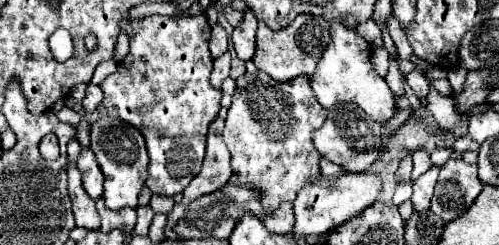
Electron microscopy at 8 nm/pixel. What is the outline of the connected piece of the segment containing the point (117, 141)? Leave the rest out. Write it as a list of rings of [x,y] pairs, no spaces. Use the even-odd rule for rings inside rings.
[[[105,115],[91,125],[91,149],[105,175],[105,193],[103,193],[105,205],[113,211],[123,207],[135,209],[137,195],[147,179],[147,163],[149,163],[143,135],[133,125]]]

